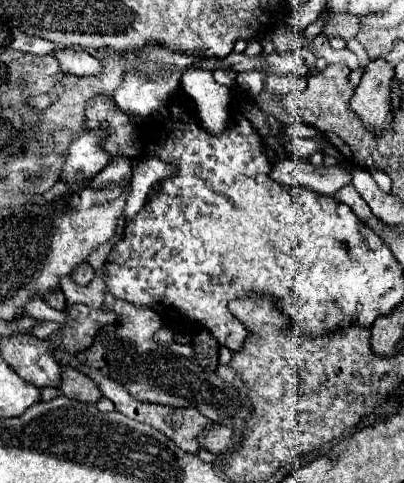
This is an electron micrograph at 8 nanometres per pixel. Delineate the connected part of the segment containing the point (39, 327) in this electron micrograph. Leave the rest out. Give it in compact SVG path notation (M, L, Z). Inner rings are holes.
M37 320L37 325L30 329L30 333L40 339L46 339L54 330L58 330L56 322L48 322L48 320Z

